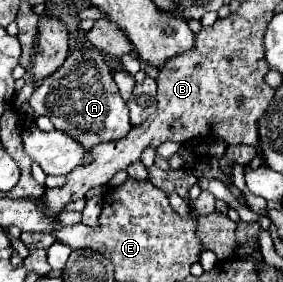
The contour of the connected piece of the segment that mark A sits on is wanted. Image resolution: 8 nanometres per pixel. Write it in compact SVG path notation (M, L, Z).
M76 42L76 46L72 46L60 70L56 70L34 90L30 106L36 116L58 110L56 116L48 116L52 118L54 126L66 130L66 134L78 138L78 142L82 142L82 146L88 148L102 142L124 138L132 128L128 120L128 106L120 98L118 86L112 78L112 68L104 52L100 52L94 46L86 46L82 42Z

